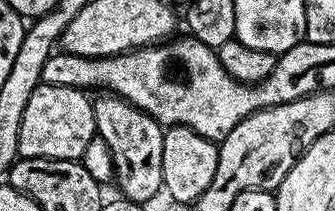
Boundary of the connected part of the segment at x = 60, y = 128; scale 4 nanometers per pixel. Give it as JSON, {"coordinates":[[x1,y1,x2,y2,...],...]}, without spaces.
{"coordinates":[[43,83,35,88,25,105,19,129,19,152,25,159,82,160,89,141,96,138,95,109,78,87,55,87]]}

